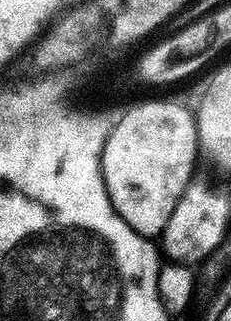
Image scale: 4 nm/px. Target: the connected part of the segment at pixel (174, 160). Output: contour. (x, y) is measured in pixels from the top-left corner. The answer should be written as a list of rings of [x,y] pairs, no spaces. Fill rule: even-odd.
[[[151,99],[128,111],[126,108],[125,117],[107,132],[107,139],[103,142],[103,180],[113,209],[138,235],[162,236],[165,225],[169,225],[169,217],[173,217],[173,209],[177,209],[177,201],[181,201],[187,188],[192,186],[195,159],[195,117],[190,110],[187,112],[181,104],[170,103],[167,99]]]

